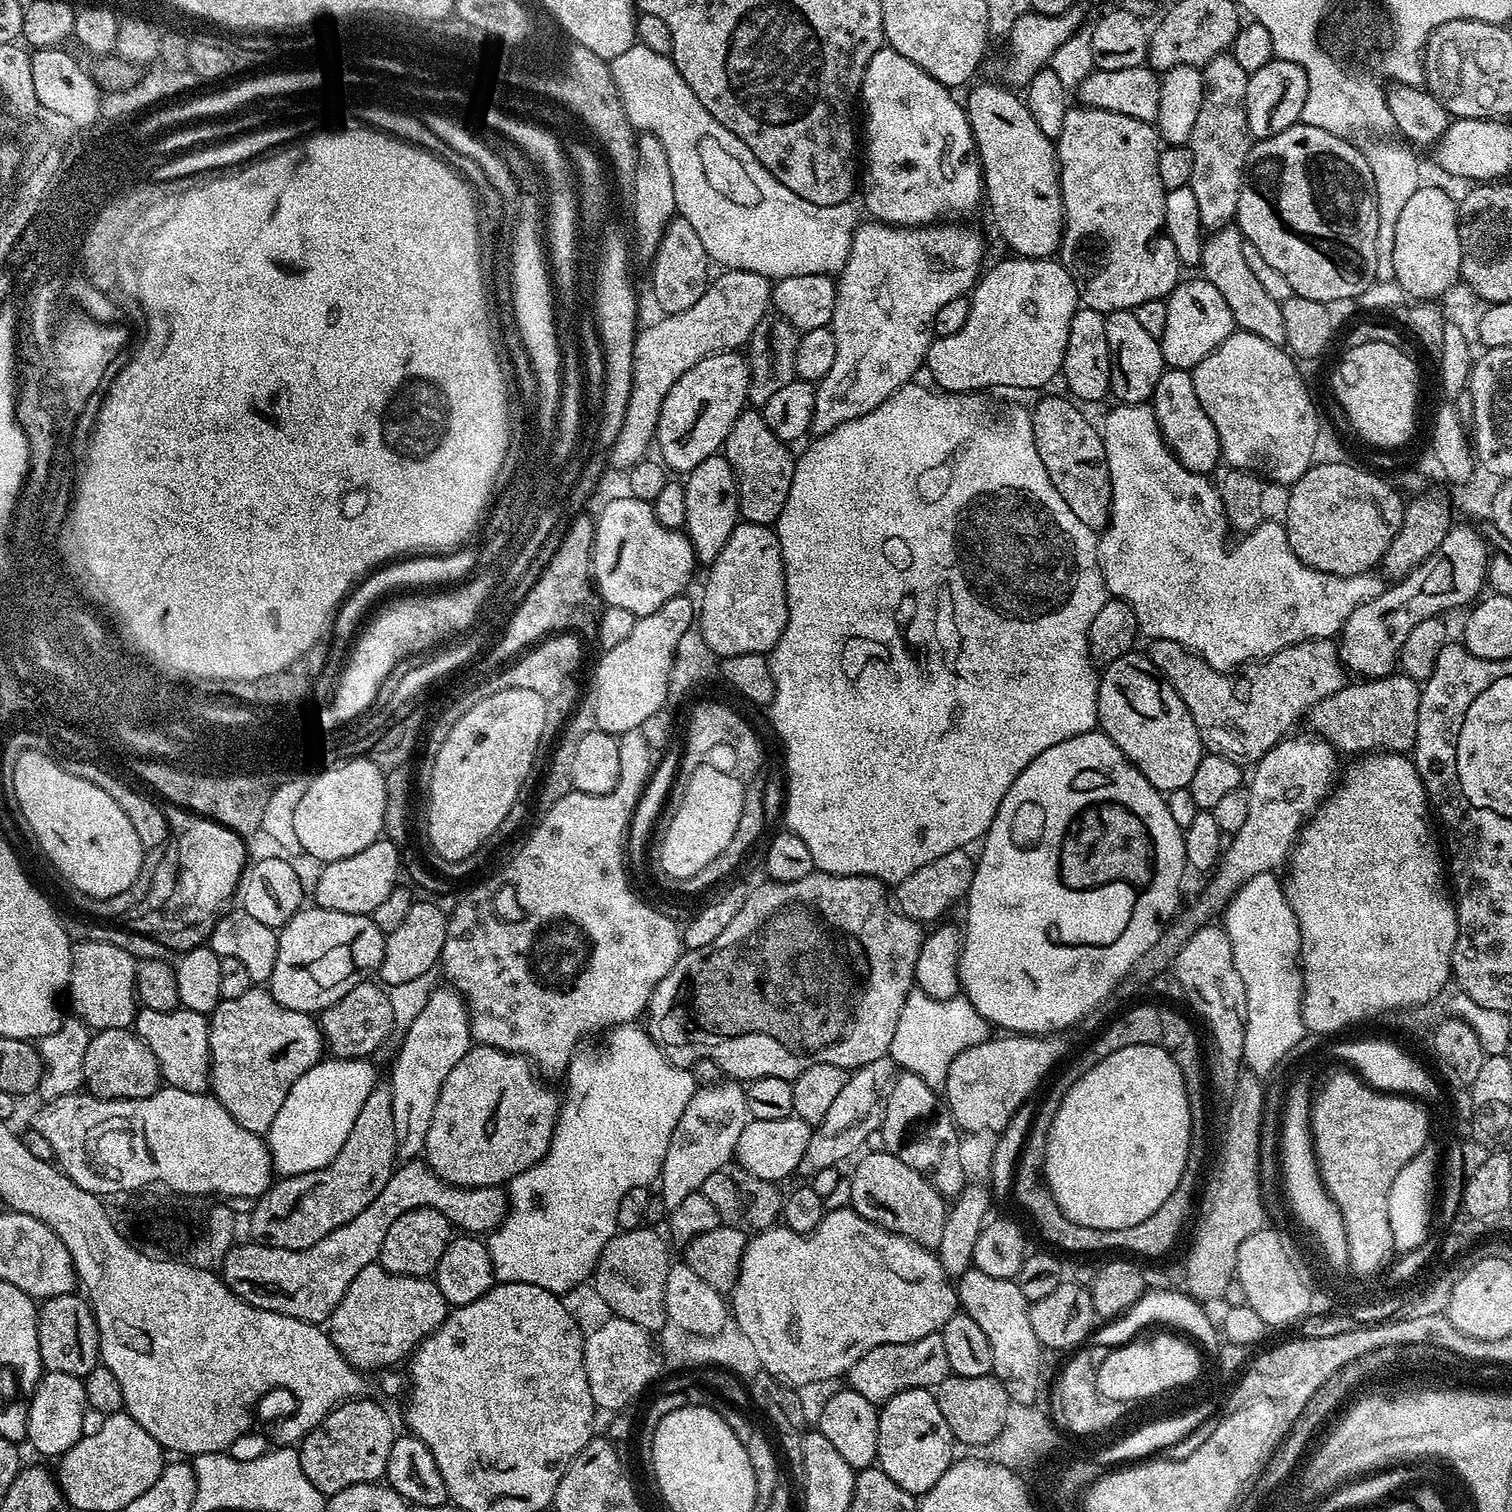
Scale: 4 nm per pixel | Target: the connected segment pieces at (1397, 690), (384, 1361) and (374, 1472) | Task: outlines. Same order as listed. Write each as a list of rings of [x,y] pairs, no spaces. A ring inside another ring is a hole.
[[[1389,674],[1365,679],[1363,682],[1348,682],[1332,696],[1322,698],[1310,710],[1311,731],[1321,740],[1328,741],[1337,753],[1371,754],[1373,752],[1399,752],[1408,754],[1416,747],[1418,734],[1418,706],[1421,685],[1403,674]]]
[[[380,1263],[366,1266],[366,1270],[358,1273],[358,1278],[350,1282],[342,1302],[326,1321],[326,1331],[334,1346],[352,1363],[353,1368],[388,1368],[400,1359],[411,1357],[416,1347],[425,1340],[448,1317],[450,1305],[438,1290],[435,1279],[426,1276],[403,1276],[387,1272]]]
[[[353,1398],[344,1401],[326,1414],[314,1430],[305,1434],[298,1445],[302,1470],[310,1482],[318,1491],[323,1492],[325,1497],[334,1495],[336,1492],[346,1490],[355,1484],[371,1484],[379,1481],[387,1473],[388,1459],[390,1458],[390,1446],[394,1446],[398,1429],[392,1425],[392,1416],[380,1404],[365,1398]]]

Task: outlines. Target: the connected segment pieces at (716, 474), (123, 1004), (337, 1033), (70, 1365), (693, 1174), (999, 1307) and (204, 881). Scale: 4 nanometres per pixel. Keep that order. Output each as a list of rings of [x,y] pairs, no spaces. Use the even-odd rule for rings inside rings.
[[[723,454],[706,458],[706,462],[698,462],[694,470],[687,473],[683,481],[686,494],[686,518],[684,528],[692,549],[696,551],[696,559],[701,565],[707,566],[726,546],[726,538],[738,523],[738,497],[736,495],[736,475]]]
[[[81,940],[75,941],[72,946],[72,969],[70,970],[70,978],[68,979],[68,986],[66,989],[66,996],[72,999],[72,1008],[74,1011],[75,1019],[87,1024],[89,1029],[99,1030],[101,1028],[126,1028],[131,1029],[136,1019],[138,1011],[138,1001],[136,998],[136,966],[137,961],[130,954],[126,954],[126,950],[121,950],[119,946],[110,946],[106,942],[82,942]]]
[[[365,982],[354,986],[350,994],[338,998],[329,1008],[319,1013],[320,1033],[324,1035],[327,1051],[338,1060],[362,1060],[371,1057],[388,1040],[392,1032],[392,1023],[396,1012],[392,1009],[392,1000],[383,992],[379,983]]]
[[[83,1295],[55,1296],[39,1305],[36,1318],[38,1350],[44,1372],[83,1377],[101,1363],[100,1331],[92,1305]]]
[[[731,1078],[721,1082],[696,1090],[671,1135],[658,1188],[669,1211],[678,1206],[687,1195],[700,1191],[706,1178],[721,1171],[727,1165],[725,1163],[735,1157],[738,1138],[750,1119],[745,1102],[745,1087]]]
[[[971,1267],[958,1277],[958,1304],[978,1326],[982,1326],[990,1341],[991,1375],[1002,1382],[1009,1401],[1013,1405],[1035,1405],[1042,1345],[1034,1338],[1028,1313],[1030,1303],[1023,1297],[1017,1281],[990,1278],[990,1274],[982,1274],[982,1270]]]
[[[174,807],[167,811],[166,817],[170,822],[172,840],[176,844],[175,859],[178,861],[172,893],[160,909],[149,911],[149,916],[142,917],[134,924],[134,928],[150,936],[159,937],[162,934],[164,945],[172,953],[183,954],[191,948],[201,947],[211,937],[217,920],[225,911],[224,903],[235,897],[240,875],[244,873],[249,856],[244,849],[245,837],[218,822]]]

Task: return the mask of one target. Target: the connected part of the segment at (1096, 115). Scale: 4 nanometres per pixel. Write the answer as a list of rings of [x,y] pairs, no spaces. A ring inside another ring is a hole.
[[[1083,106],[1069,107],[1066,119],[1062,122],[1062,134],[1058,141],[1058,163],[1060,166],[1060,193],[1064,203],[1064,236],[1060,240],[1058,260],[1069,272],[1077,287],[1079,303],[1096,312],[1127,312],[1134,310],[1142,302],[1163,300],[1169,296],[1176,285],[1181,283],[1182,265],[1174,250],[1174,242],[1170,242],[1168,231],[1164,229],[1164,197],[1166,195],[1162,182],[1158,178],[1158,154],[1162,141],[1152,124],[1142,122],[1138,118],[1126,118],[1126,114],[1114,114],[1110,110],[1098,110]]]

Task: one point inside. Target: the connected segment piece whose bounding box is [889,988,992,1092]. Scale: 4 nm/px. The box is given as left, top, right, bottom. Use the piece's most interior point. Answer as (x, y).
(929, 1033)

